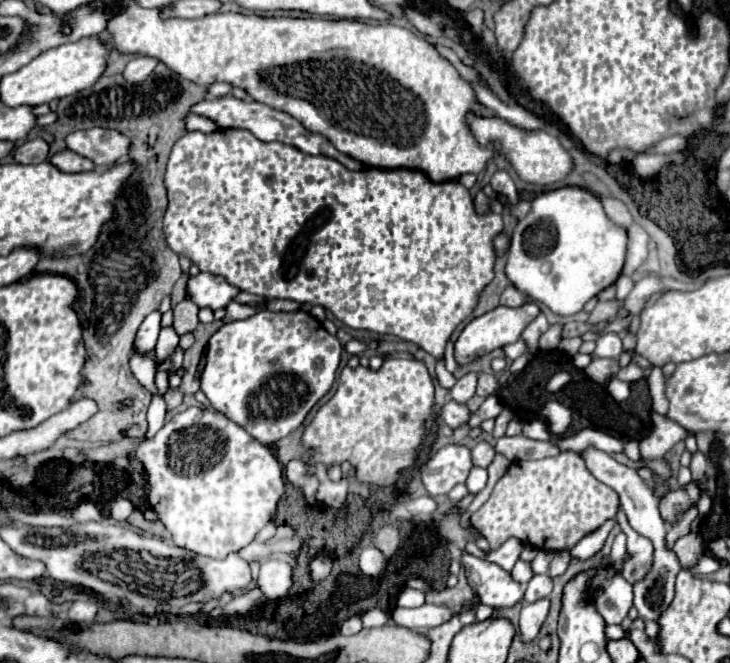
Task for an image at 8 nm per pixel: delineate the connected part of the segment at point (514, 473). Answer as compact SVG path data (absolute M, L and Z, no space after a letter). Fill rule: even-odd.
M560 452L552 458L542 460L516 460L510 464L508 472L496 482L490 498L472 514L472 526L488 540L490 550L498 550L508 538L518 538L530 546L544 550L570 550L586 534L600 528L608 518L614 518L618 510L618 494L596 480L586 468L584 460L576 452Z

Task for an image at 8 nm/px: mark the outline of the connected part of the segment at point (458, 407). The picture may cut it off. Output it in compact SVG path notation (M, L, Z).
M450 400L450 402L446 402L446 404L442 406L440 418L442 418L450 428L458 428L458 426L462 426L462 424L468 422L470 410L468 410L466 404L456 404L454 400Z

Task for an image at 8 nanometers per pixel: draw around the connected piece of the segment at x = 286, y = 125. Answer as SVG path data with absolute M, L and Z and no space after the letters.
M222 96L222 98L204 100L204 102L196 104L196 106L192 108L192 112L202 114L202 116L214 120L214 122L218 124L218 128L244 128L244 130L252 132L252 134L254 134L258 140L262 140L262 142L274 142L274 140L276 140L276 142L294 146L294 148L302 150L304 154L328 156L328 158L334 158L334 160L338 160L340 164L344 164L348 170L362 170L362 168L364 168L358 160L352 160L350 156L344 156L342 152L338 152L326 136L314 134L314 132L306 130L296 118L288 116L286 112L276 110L276 108L270 108L270 106L260 104L260 102L254 102L254 100L238 100L238 98L234 98L234 96Z

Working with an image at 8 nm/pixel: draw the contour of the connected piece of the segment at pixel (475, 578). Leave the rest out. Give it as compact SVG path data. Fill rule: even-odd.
M460 550L456 554L460 554L458 558L464 566L468 584L476 590L478 598L484 604L492 608L508 608L522 600L524 590L518 582L510 578L510 572L502 570L498 564L476 558L466 550Z

